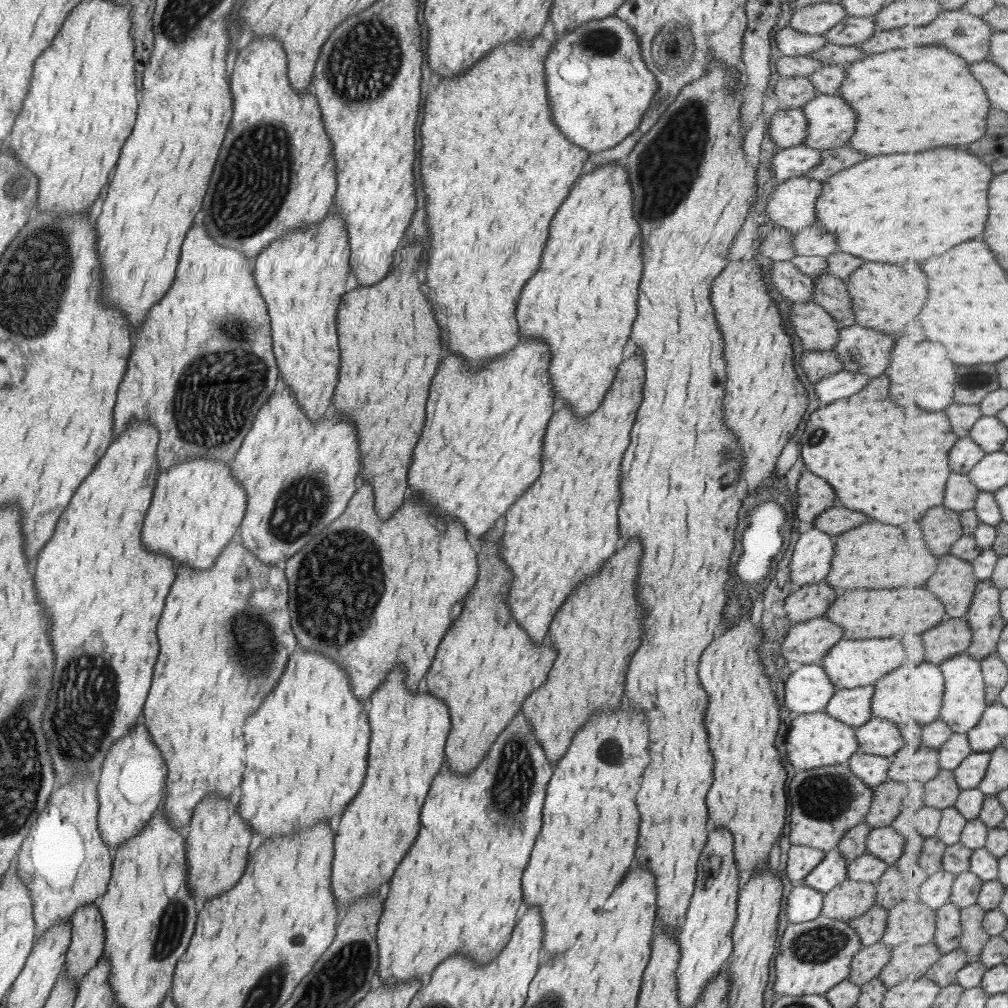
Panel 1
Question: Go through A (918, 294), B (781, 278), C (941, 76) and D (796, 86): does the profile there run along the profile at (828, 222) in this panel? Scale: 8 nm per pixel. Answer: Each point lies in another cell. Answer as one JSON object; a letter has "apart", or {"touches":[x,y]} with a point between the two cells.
{"A":{"touches":[891,263]},"B":"apart","C":{"touches":[916,152]},"D":"apart"}

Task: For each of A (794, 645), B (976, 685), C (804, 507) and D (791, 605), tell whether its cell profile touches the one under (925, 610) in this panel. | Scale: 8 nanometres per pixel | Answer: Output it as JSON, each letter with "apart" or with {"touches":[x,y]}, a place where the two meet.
{"A":{"touches":[835,624]},"B":"apart","C":"apart","D":{"touches":[829,603]}}

